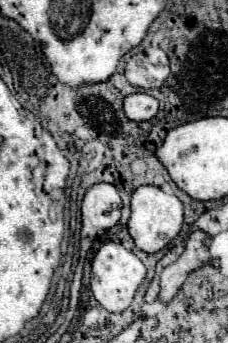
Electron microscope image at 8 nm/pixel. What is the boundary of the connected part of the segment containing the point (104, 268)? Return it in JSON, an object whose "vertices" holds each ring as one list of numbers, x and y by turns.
{"vertices":[[107,241,107,243,101,245,101,249,93,257,93,269,91,269,91,291,93,291,93,297,107,311,121,313,131,305,139,285,145,281,145,275,147,275,147,269,145,269,141,259,133,251,127,251,117,241]]}

